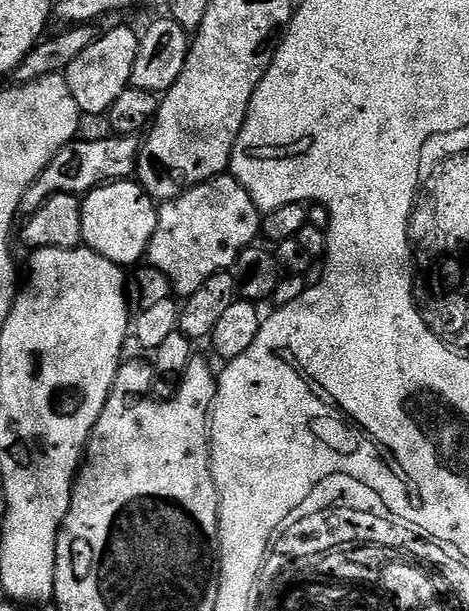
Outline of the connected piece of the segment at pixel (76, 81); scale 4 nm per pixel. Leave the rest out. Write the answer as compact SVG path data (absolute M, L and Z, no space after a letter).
M118 26L107 34L99 33L94 43L65 70L64 77L68 88L72 88L72 97L83 114L106 114L110 106L122 92L130 86L132 68L136 64L140 38L126 26Z

